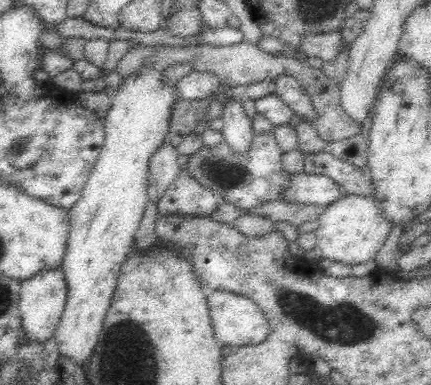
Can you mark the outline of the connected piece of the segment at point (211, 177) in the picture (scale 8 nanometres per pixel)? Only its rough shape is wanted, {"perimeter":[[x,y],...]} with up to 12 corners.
{"perimeter":[[273,132],[246,155],[223,140],[188,172],[242,210],[280,199],[292,175]]}

